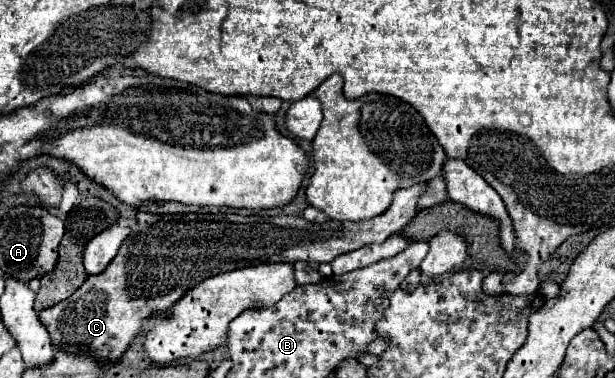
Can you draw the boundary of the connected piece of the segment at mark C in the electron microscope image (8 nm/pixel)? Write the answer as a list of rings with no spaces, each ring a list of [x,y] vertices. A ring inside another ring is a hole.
[[[428,182],[414,184],[410,188],[402,188],[394,192],[394,200],[390,208],[364,222],[338,222],[338,220],[326,220],[322,224],[306,222],[302,216],[246,216],[238,212],[196,212],[196,214],[150,214],[150,212],[138,212],[138,224],[132,228],[130,238],[126,238],[126,244],[118,250],[118,256],[108,264],[106,272],[100,272],[98,276],[88,276],[84,284],[66,300],[62,300],[58,306],[46,308],[40,312],[40,322],[50,332],[52,344],[62,344],[62,348],[94,348],[98,356],[110,356],[110,360],[118,362],[124,352],[128,350],[130,342],[138,334],[140,322],[150,316],[156,310],[168,312],[170,304],[178,300],[186,290],[194,288],[202,280],[216,276],[220,272],[230,272],[246,266],[266,264],[266,262],[298,262],[304,260],[308,264],[322,264],[332,262],[334,256],[356,250],[360,246],[368,244],[380,244],[388,236],[404,230],[410,220],[418,214],[418,198],[426,194]]]

